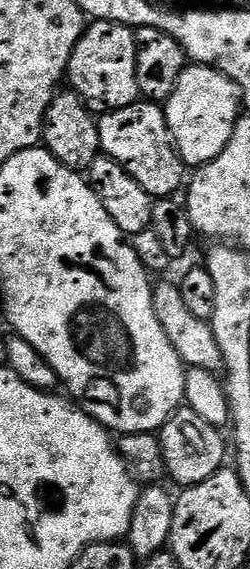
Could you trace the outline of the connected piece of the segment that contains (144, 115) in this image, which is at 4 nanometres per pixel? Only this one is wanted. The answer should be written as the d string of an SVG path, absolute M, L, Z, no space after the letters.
M137 100L126 108L109 110L99 115L96 123L100 137L101 151L113 158L153 200L171 198L186 182L186 167L172 142L172 134L168 131L168 121L164 115L163 105L147 100Z

